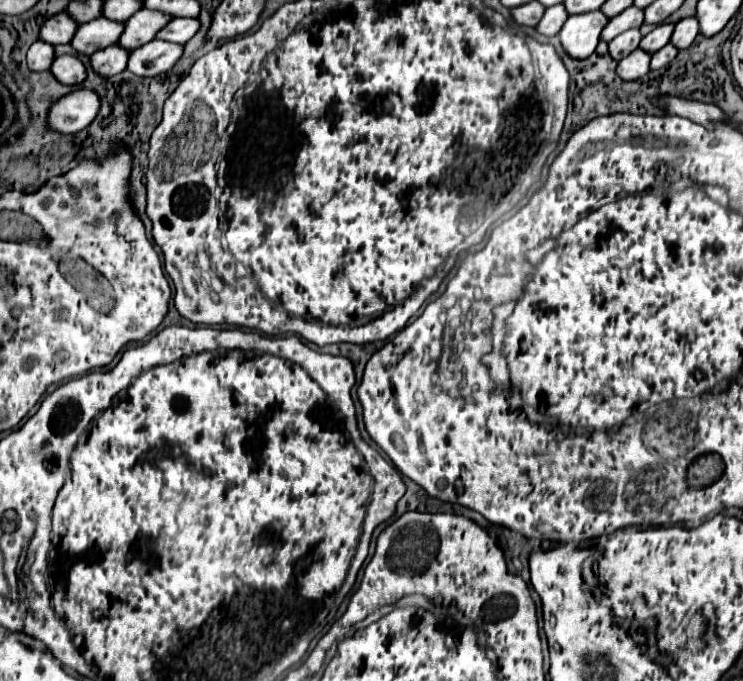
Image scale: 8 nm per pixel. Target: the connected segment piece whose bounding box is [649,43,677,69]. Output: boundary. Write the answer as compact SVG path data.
M667 43L665 47L661 47L659 51L655 51L653 55L651 55L651 69L661 69L663 65L667 65L673 57L677 55L677 49L671 45L671 43Z

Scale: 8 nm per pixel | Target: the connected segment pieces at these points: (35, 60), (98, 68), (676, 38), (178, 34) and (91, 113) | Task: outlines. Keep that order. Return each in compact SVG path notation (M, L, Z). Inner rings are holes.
M35 41L29 47L29 51L27 51L27 67L31 71L45 71L45 69L49 69L53 59L55 59L53 47L43 43L43 41Z
M119 45L99 49L89 57L91 59L91 69L101 77L113 77L113 75L117 75L125 69L127 55L129 55L127 49L123 49Z
M689 17L689 19L681 19L677 25L675 25L675 31L671 35L671 43L677 47L677 49L687 49L693 39L697 37L699 33L699 23L695 17Z
M171 19L171 23L167 23L161 31L157 31L157 39L163 41L171 41L171 43L179 43L185 45L199 29L199 21L197 19Z
M75 89L53 101L47 113L47 127L63 135L77 133L95 119L97 111L99 111L97 93L89 89Z

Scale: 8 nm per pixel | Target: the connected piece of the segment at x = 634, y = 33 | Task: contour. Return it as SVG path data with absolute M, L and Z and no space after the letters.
M629 29L629 31L621 33L621 35L617 35L613 41L609 41L609 55L615 61L623 59L625 55L629 55L629 51L633 51L633 49L639 47L641 37L643 35L639 33L639 29Z

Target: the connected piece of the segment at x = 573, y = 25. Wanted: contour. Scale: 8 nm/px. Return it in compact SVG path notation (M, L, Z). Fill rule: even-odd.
M601 11L569 15L557 37L567 55L575 59L585 59L595 51L599 43L599 33L607 25L607 21L609 19Z

